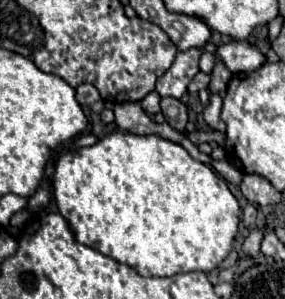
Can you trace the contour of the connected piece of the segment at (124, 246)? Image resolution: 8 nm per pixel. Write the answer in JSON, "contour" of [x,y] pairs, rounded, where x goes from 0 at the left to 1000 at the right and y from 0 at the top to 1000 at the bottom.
{"contour":[[[400,441],[400,448],[344,468],[330,488],[274,495],[260,508],[239,508],[196,548],[189,595],[182,595],[182,629],[189,629],[196,689],[204,689],[211,716],[239,736],[267,803],[281,803],[302,823],[337,829],[344,843],[358,843],[365,856],[386,856],[393,870],[407,870],[421,883],[449,883],[491,923],[611,923],[625,910],[674,910],[674,903],[737,910],[807,849],[828,776],[835,776],[842,689],[835,689],[835,669],[821,662],[821,649],[800,635],[793,602],[772,582],[758,582],[737,555],[681,535],[632,482],[589,475],[561,455],[484,455],[484,448],[456,448],[456,441]]]}

